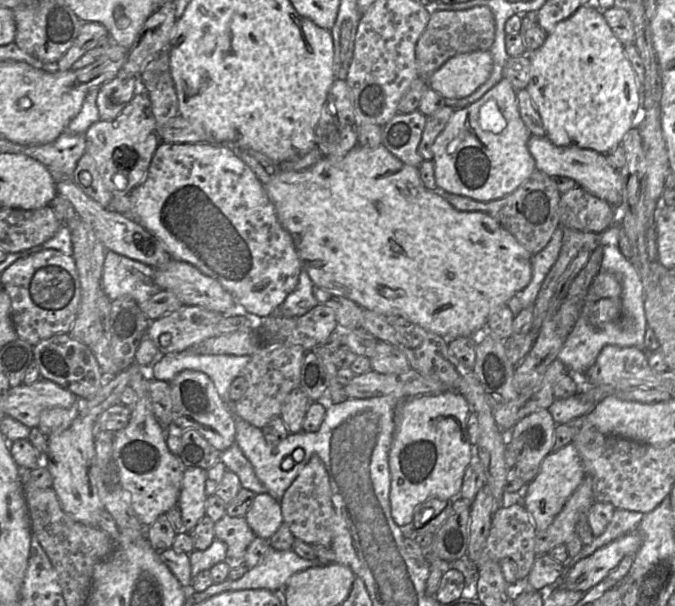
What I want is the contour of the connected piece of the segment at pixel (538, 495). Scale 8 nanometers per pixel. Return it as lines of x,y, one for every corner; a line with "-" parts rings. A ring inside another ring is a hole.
573,443
550,452
543,459
537,475
524,490
523,506
531,517
536,532
548,528
585,476
581,456

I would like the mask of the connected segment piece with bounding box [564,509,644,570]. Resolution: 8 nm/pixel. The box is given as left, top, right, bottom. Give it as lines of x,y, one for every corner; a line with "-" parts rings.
615,509
612,519
605,531
601,535
594,537
591,544
583,545
576,558
570,559
568,563
564,563
566,570
574,561
588,557
602,546
609,544
629,532
639,529
643,516
644,514
641,512

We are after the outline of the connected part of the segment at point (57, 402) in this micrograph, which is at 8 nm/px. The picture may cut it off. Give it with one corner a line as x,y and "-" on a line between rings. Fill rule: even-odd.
40,379
31,384
11,387
4,396
4,413
28,426
29,428
37,427
41,413
52,407
70,407
79,398
72,392
64,389
55,382
47,379

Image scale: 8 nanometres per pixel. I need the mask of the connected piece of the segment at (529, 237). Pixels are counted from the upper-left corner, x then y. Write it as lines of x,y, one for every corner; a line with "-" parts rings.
537,169
516,190
497,200
481,202
440,188
434,192
458,211
479,211
490,215
532,255
547,246
554,231
560,226
559,202
562,194
551,176

